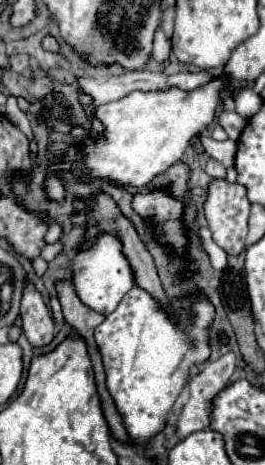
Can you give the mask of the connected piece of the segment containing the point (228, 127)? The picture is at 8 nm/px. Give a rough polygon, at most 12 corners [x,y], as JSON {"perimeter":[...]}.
{"perimeter":[[236,112],[218,116],[230,140],[238,140],[246,120]]}

